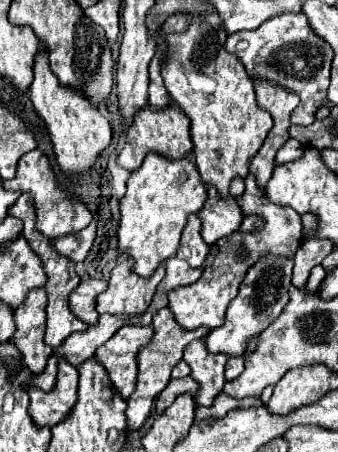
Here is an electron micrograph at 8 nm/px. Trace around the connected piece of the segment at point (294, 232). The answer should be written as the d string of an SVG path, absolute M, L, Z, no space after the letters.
M250 175L246 181L246 191L238 197L238 205L242 207L244 215L256 213L260 217L266 219L266 225L262 231L256 233L232 233L220 241L216 241L220 255L216 257L214 265L210 265L202 277L192 283L192 285L184 285L184 287L176 287L168 293L168 309L174 313L176 323L182 329L198 329L198 327L208 327L208 329L216 329L218 325L224 323L226 317L226 309L228 303L238 295L238 287L246 275L246 269L250 265L254 265L260 257L260 253L276 253L276 255L294 255L296 249L300 247L304 235L302 235L302 219L294 209L284 209L278 205L272 205L272 201L268 201L266 193L258 189L254 177Z

